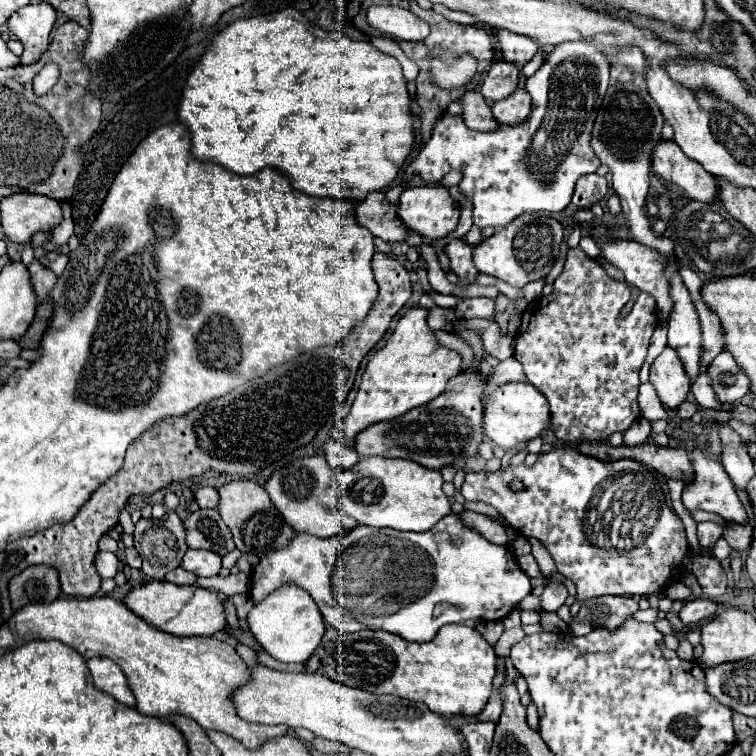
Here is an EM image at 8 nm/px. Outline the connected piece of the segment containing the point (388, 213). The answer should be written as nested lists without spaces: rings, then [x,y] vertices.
[[[371,192],[365,200],[353,204],[355,220],[385,242],[403,242],[405,226],[395,214],[395,206],[383,192]]]

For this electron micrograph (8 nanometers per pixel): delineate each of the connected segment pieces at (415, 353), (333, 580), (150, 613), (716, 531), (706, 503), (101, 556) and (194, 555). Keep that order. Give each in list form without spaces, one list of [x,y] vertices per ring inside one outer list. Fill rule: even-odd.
[[[417,306],[411,308],[397,322],[387,344],[379,352],[375,352],[375,356],[367,362],[353,408],[343,424],[347,446],[353,448],[353,440],[357,438],[359,432],[363,432],[363,428],[395,420],[405,412],[409,412],[411,408],[431,402],[433,398],[445,392],[447,382],[459,372],[461,372],[461,356],[437,344],[433,332],[427,326],[427,310]]]
[[[457,514],[445,516],[433,530],[421,534],[373,526],[357,526],[341,540],[295,534],[287,548],[269,552],[255,566],[249,596],[257,604],[285,582],[307,590],[325,622],[339,632],[385,630],[409,642],[427,642],[441,626],[463,624],[469,618],[503,620],[531,594],[529,576],[519,568],[515,554],[463,528]],[[439,530],[449,534],[449,542],[437,546]],[[407,594],[423,596],[413,596],[415,600],[407,604]]]
[[[153,580],[131,590],[125,598],[125,604],[149,624],[175,636],[213,636],[227,626],[225,604],[221,602],[219,594],[199,586],[177,586],[165,580]]]
[[[701,522],[701,524],[697,524],[697,540],[699,540],[699,544],[703,548],[709,548],[711,544],[715,544],[717,538],[721,536],[721,532],[723,532],[723,528],[713,524],[713,522]]]
[[[699,448],[693,450],[693,468],[695,468],[695,482],[685,486],[683,490],[683,504],[689,512],[695,510],[705,510],[705,512],[715,512],[721,514],[727,522],[737,522],[737,524],[745,524],[747,522],[747,512],[727,476],[727,472],[723,470],[723,466],[711,458],[707,458]]]
[[[99,552],[95,558],[95,568],[101,578],[113,578],[117,574],[117,556],[113,552]]]
[[[189,550],[183,556],[181,566],[195,576],[217,576],[217,572],[221,570],[221,556],[207,550]]]

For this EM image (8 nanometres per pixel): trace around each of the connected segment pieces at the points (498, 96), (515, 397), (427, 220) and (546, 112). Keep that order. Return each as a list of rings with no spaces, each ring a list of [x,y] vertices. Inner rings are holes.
[[[493,64],[485,74],[481,94],[487,100],[503,100],[507,98],[519,84],[519,68],[515,64]]]
[[[529,382],[503,384],[491,390],[485,398],[485,414],[483,414],[485,436],[505,450],[523,448],[529,440],[543,436],[549,424],[551,424],[549,404],[545,396],[537,388],[533,388]]]
[[[417,186],[403,190],[399,198],[399,218],[409,230],[435,240],[457,228],[459,212],[455,210],[447,188]]]
[[[563,42],[549,52],[543,68],[539,68],[539,72],[525,80],[525,90],[531,94],[533,106],[523,124],[499,124],[491,132],[479,132],[467,128],[461,114],[451,116],[445,112],[435,122],[433,134],[427,144],[405,170],[405,178],[411,180],[419,176],[423,182],[439,182],[451,170],[459,170],[463,174],[459,190],[473,204],[473,222],[479,228],[493,226],[495,230],[499,230],[523,212],[561,212],[571,202],[579,176],[595,172],[601,164],[589,148],[589,136],[607,86],[609,62],[603,56],[601,46],[595,42]]]

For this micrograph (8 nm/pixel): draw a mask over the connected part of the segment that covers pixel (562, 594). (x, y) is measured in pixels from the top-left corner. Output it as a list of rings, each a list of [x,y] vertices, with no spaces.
[[[547,582],[543,594],[541,594],[541,604],[543,604],[543,610],[549,610],[549,612],[555,612],[559,610],[559,606],[563,606],[567,600],[567,588],[563,586],[563,582]]]

